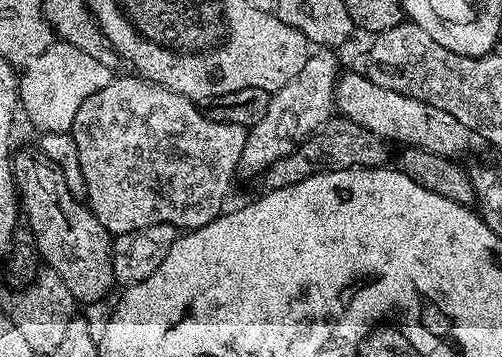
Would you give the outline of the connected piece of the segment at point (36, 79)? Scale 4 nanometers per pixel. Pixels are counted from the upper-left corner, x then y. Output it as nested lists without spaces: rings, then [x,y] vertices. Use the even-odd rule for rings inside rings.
[[[55,42],[21,69],[18,78],[21,111],[26,111],[31,126],[39,128],[39,133],[69,133],[74,126],[76,110],[84,106],[84,98],[92,98],[96,90],[104,90],[111,79],[112,69],[104,66],[104,62],[96,62],[96,58],[84,54],[84,50],[76,50],[76,46]]]

